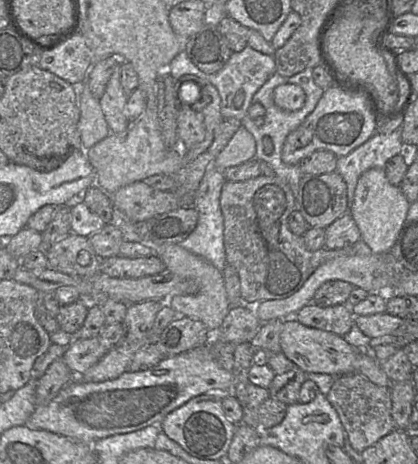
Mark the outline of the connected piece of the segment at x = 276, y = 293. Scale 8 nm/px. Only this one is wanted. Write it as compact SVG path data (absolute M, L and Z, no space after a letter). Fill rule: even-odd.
M263 174L246 181L227 181L222 188L220 206L224 217L224 245L227 264L232 265L240 279L241 301L255 306L261 301L282 299L299 290L310 275L323 263L341 256L370 255L371 249L363 241L341 249L322 248L311 251L303 236L293 233L288 225L291 212L297 207L289 184L279 176Z

